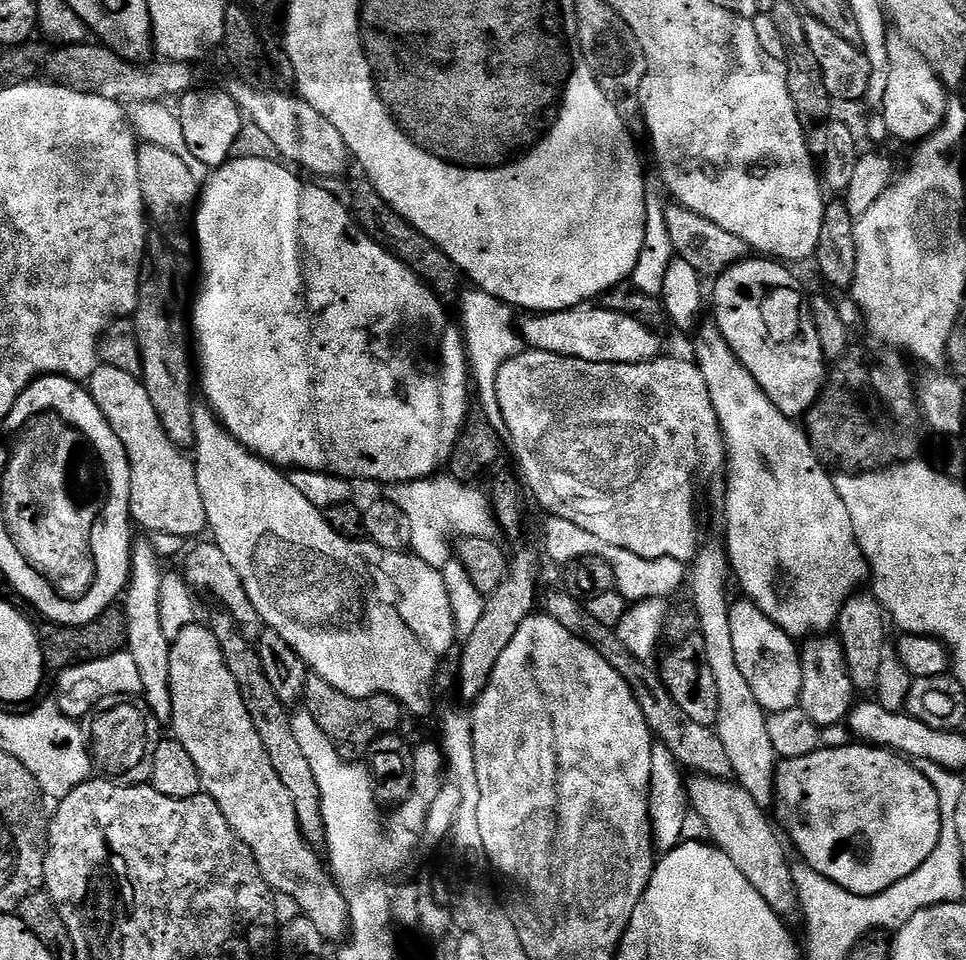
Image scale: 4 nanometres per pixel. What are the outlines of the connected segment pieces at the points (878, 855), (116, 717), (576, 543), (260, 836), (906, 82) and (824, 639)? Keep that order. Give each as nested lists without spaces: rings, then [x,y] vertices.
[[[817,750],[806,754],[802,758],[794,758],[793,760],[781,759],[777,763],[774,800],[777,805],[780,803],[780,812],[784,815],[785,829],[783,828],[783,831],[786,836],[786,831],[788,831],[789,837],[787,836],[787,839],[790,844],[790,839],[792,839],[793,844],[791,844],[791,847],[793,849],[796,847],[800,851],[799,859],[818,874],[825,876],[830,882],[842,886],[842,890],[850,890],[850,894],[858,894],[859,896],[876,896],[880,892],[887,892],[890,886],[902,882],[902,878],[914,874],[914,870],[918,870],[922,866],[922,862],[926,862],[926,858],[930,858],[930,854],[934,854],[942,830],[938,794],[934,790],[934,786],[930,786],[927,778],[916,769],[915,763],[909,762],[905,757],[891,750],[864,750],[868,752],[824,751]]]
[[[116,702],[108,707],[91,717],[90,751],[95,771],[117,784],[148,784],[154,770],[154,750],[158,750],[162,739],[162,721],[140,702]]]
[[[551,516],[546,520],[546,550],[559,566],[567,566],[582,557],[598,557],[610,563],[615,576],[615,591],[630,604],[644,600],[666,600],[678,591],[688,578],[685,561],[674,558],[646,559],[633,554],[624,547],[613,546],[594,534],[587,533],[574,522]]]
[[[193,622],[182,630],[182,634],[178,634],[176,640],[171,641],[172,649],[170,650],[170,698],[172,699],[172,719],[170,727],[172,727],[171,735],[182,746],[186,746],[186,751],[190,754],[190,758],[194,758],[194,766],[198,766],[198,774],[200,775],[200,787],[210,798],[214,798],[214,802],[218,802],[218,810],[222,810],[222,814],[226,818],[226,822],[230,822],[230,826],[234,830],[234,834],[238,834],[238,838],[246,847],[254,854],[254,862],[258,862],[258,870],[262,874],[262,878],[272,888],[273,893],[277,897],[285,896],[288,900],[296,903],[295,911],[301,916],[310,918],[310,922],[314,922],[318,934],[322,934],[325,942],[332,940],[343,941],[350,931],[350,921],[348,918],[348,907],[346,906],[346,898],[342,898],[342,894],[338,890],[336,881],[330,871],[329,865],[325,863],[313,845],[306,842],[306,838],[300,833],[298,826],[298,814],[294,814],[294,802],[290,798],[290,794],[286,791],[286,786],[282,786],[282,778],[278,778],[278,774],[274,774],[274,766],[270,762],[270,758],[266,754],[266,750],[262,746],[262,738],[258,738],[258,730],[254,730],[254,722],[250,722],[250,714],[246,710],[246,702],[242,702],[242,694],[238,690],[238,682],[234,682],[234,674],[230,674],[230,670],[226,666],[226,658],[222,658],[222,650],[218,646],[218,638],[214,638],[214,634],[203,623]]]
[[[889,35],[888,53],[890,70],[886,78],[886,98],[882,113],[893,141],[905,140],[911,146],[916,146],[934,135],[944,123],[950,111],[949,93],[934,70],[930,70],[930,62],[926,62],[926,58],[922,58],[922,54],[918,54],[918,50],[914,50],[914,46],[910,46],[910,42],[906,42],[900,35]]]
[[[816,634],[803,645],[800,652],[800,665],[802,666],[802,690],[800,691],[800,707],[822,730],[832,728],[836,723],[847,721],[848,713],[854,707],[854,689],[852,679],[846,666],[844,647],[839,639],[832,634]]]

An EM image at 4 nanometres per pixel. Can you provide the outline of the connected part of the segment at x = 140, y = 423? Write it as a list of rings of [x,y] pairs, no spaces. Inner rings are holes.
[[[100,364],[87,380],[86,387],[124,447],[130,468],[128,511],[133,521],[160,536],[196,536],[205,531],[208,528],[206,506],[202,506],[193,457],[170,442],[166,430],[162,430],[162,422],[158,414],[154,414],[144,381],[134,374],[114,370],[109,364]]]

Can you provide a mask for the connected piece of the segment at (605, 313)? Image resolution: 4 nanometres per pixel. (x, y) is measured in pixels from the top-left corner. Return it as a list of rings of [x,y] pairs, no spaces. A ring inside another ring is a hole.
[[[581,306],[567,308],[564,312],[532,314],[527,319],[524,328],[522,324],[522,340],[529,349],[538,352],[549,352],[566,358],[582,358],[582,362],[607,364],[646,364],[661,355],[660,340],[651,327],[633,317],[627,317],[626,314],[614,313],[601,306]]]

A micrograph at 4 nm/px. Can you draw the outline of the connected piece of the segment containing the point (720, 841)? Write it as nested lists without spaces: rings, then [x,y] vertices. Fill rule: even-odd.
[[[693,775],[687,781],[691,811],[702,814],[711,843],[742,870],[742,878],[762,894],[762,898],[781,917],[788,918],[798,908],[796,883],[792,873],[793,861],[788,861],[789,849],[781,833],[774,832],[765,809],[750,794],[731,779],[718,780],[713,776]],[[780,836],[781,840],[780,841]],[[784,844],[785,848],[784,849]]]

